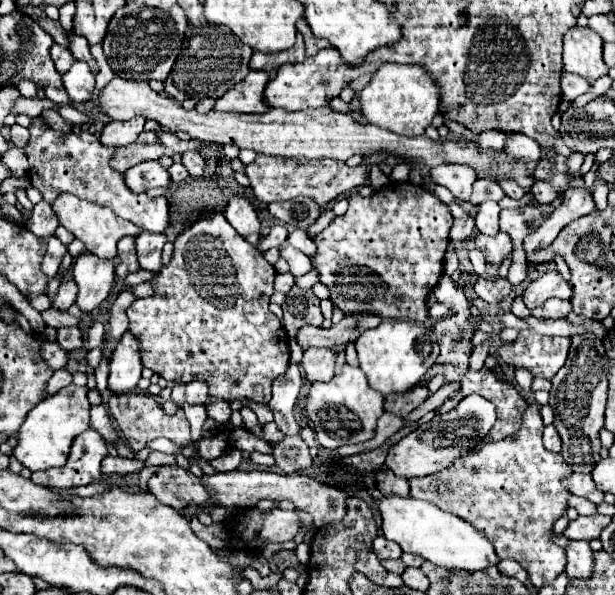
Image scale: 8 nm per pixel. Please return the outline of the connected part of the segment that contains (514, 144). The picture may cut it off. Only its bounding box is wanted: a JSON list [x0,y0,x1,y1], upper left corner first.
[506,134,540,170]

